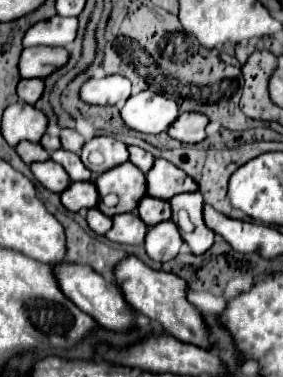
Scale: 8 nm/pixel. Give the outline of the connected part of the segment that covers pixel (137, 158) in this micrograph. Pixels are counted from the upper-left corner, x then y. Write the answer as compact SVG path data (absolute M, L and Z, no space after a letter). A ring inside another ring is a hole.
M128 147L128 151L130 151L130 161L132 161L142 173L148 173L148 171L152 169L154 159L156 159L152 153L148 153L148 151L140 149L140 147Z

